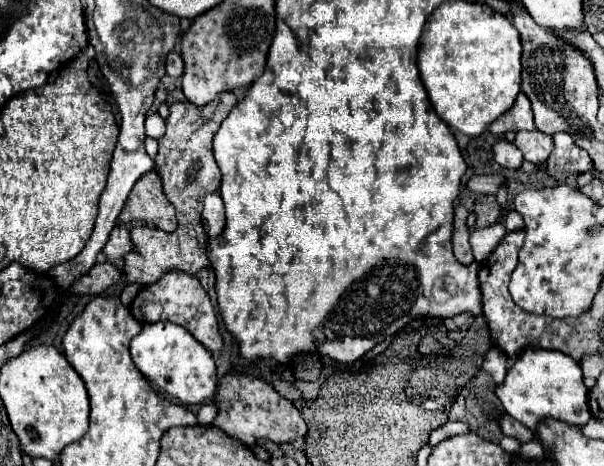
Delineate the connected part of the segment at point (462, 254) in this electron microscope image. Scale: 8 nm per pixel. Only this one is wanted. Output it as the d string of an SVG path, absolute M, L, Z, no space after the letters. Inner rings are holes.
M455 206L455 220L453 220L453 254L461 264L471 264L473 254L469 246L469 230L465 226L465 220L469 216L469 210L463 206Z

